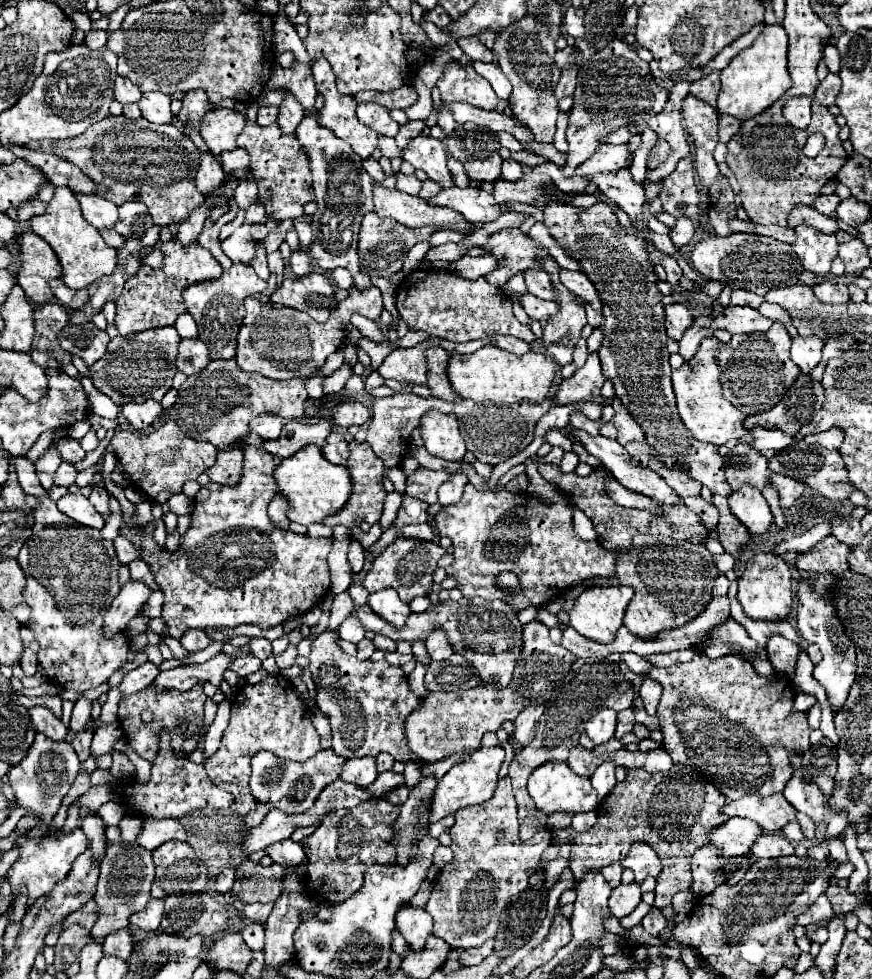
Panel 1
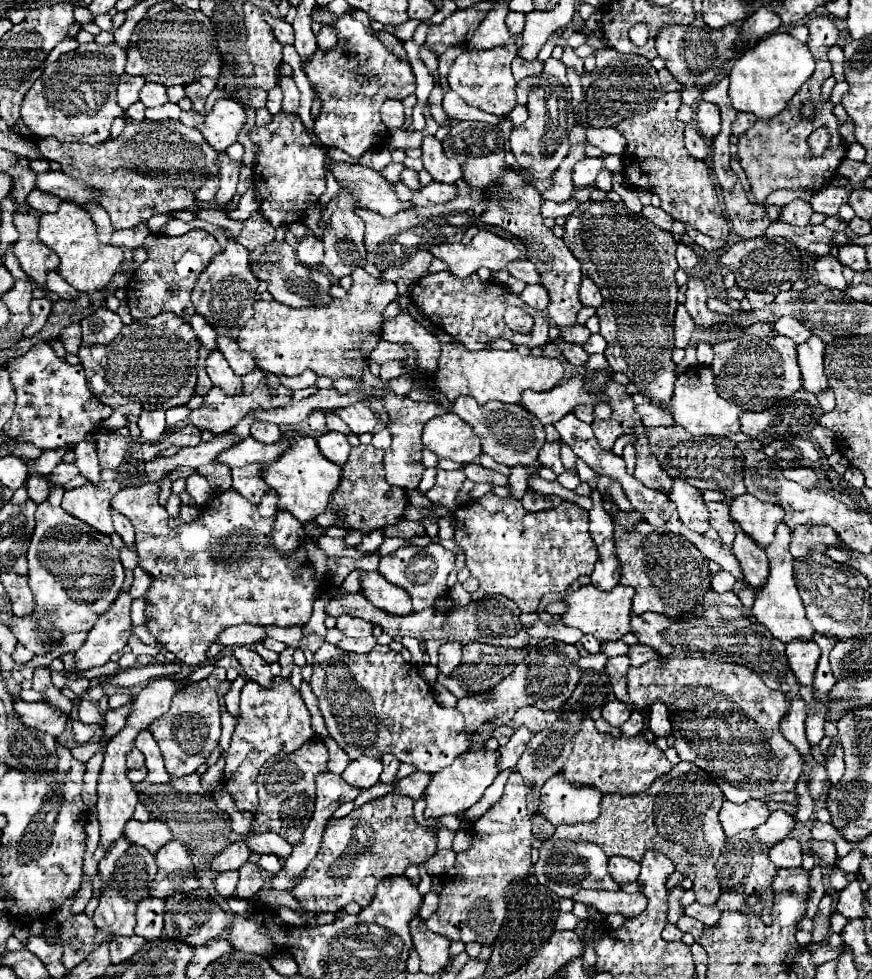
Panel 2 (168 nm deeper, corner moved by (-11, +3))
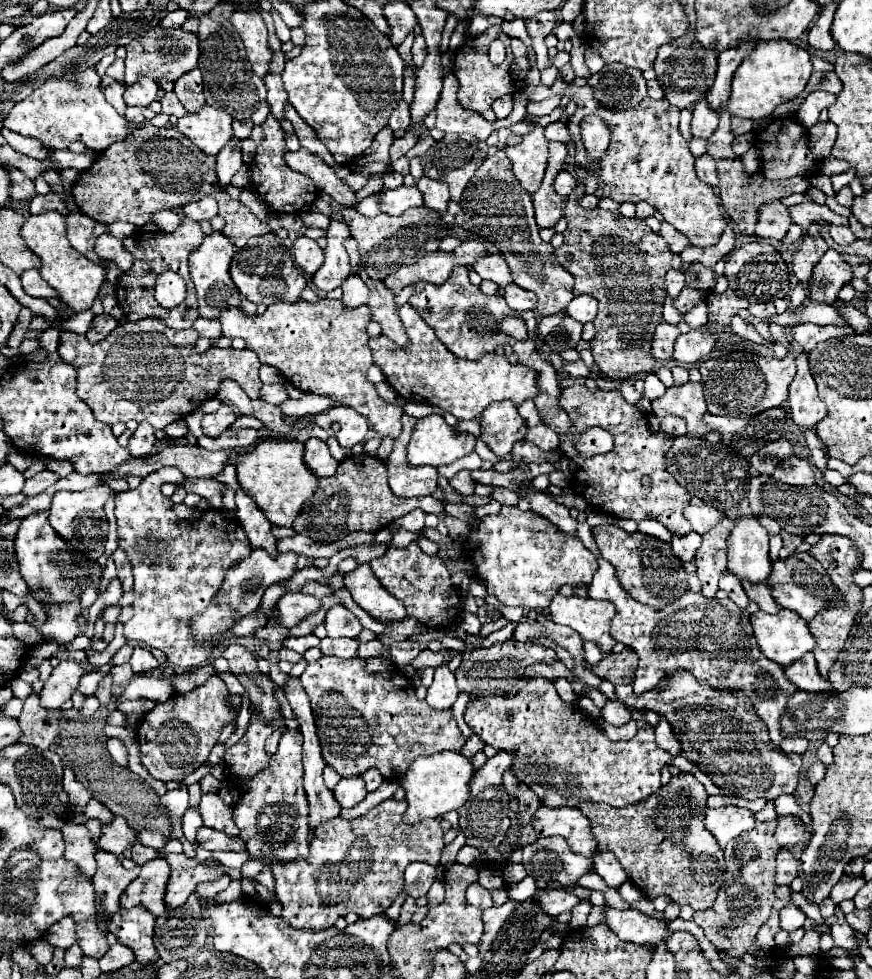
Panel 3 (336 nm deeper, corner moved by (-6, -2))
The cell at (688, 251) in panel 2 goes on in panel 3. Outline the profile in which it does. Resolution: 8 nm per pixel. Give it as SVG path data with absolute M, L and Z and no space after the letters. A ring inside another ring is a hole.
M670 270L664 278L664 286L666 286L666 294L668 298L676 300L680 290L684 288L684 272L682 270Z

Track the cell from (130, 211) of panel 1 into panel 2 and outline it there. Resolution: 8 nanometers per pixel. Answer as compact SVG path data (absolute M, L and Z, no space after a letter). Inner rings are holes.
M139 223L139 225L135 225L135 227L131 227L131 229L115 231L109 243L111 243L111 245L117 245L117 247L119 247L119 245L125 245L125 247L135 249L135 247L139 247L139 245L147 239L149 233L151 233L151 231L149 231L147 223Z

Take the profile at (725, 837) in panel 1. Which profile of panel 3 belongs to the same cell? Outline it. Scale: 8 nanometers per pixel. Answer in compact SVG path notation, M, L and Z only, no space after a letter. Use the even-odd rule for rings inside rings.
M780 816L774 838L782 848L790 848L794 844L806 846L810 842L812 832L814 832L812 824L800 822L800 818L796 816Z

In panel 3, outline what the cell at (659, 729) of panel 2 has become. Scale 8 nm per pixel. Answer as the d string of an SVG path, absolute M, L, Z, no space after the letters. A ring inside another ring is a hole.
M662 718L660 724L658 724L658 728L656 728L656 744L658 744L662 750L670 752L672 756L682 754L682 748L680 748L680 744L678 744L674 732L672 732L672 726L668 724L666 718Z

